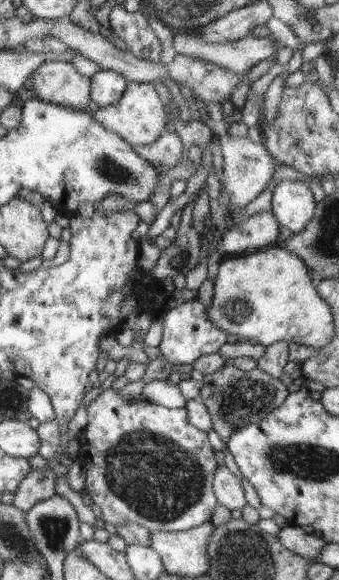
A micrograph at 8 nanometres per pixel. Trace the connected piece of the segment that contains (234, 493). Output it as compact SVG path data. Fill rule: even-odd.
M225 465L216 468L212 489L218 504L225 506L230 511L241 510L245 504L248 504L240 478L231 473Z

